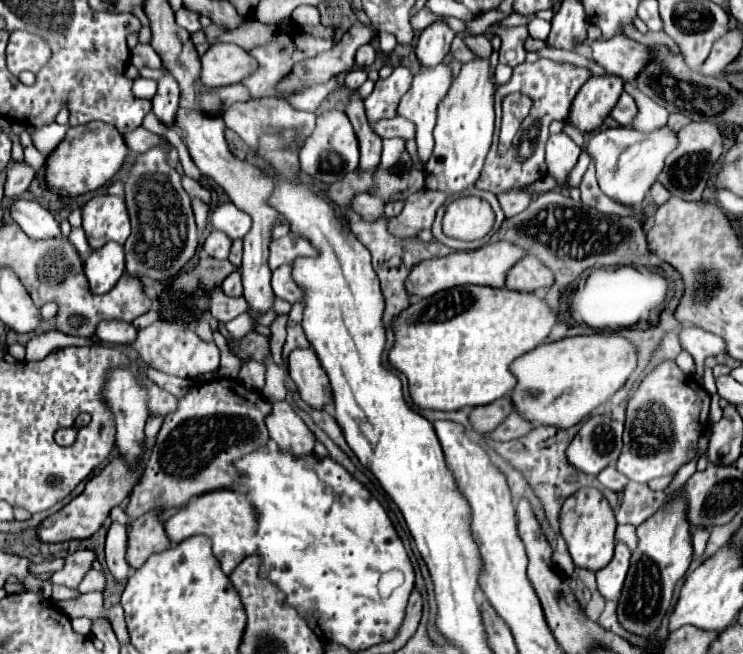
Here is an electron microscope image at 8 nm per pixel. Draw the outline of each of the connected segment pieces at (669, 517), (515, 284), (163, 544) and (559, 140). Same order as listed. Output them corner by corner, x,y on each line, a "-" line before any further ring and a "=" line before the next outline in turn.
666,510
666,514
650,516
642,526
638,526
638,548
632,554
630,570
622,588
618,602
618,622
624,630
636,636
650,638
662,626
664,616
672,608
672,596
678,580
684,578
692,562
692,542
690,526
682,518
682,510
=
526,256
506,278
506,288
520,292
534,292
538,288
550,288
554,284
554,272
536,256
=
144,514
144,518
134,520
128,530
128,566
136,570
150,558
150,554
168,550
170,546
164,526
158,522
158,514
=
564,132
550,134
546,142
546,166
550,176
554,176
558,182
564,182
568,172
576,166
578,156
580,146
576,146
570,136
566,136

